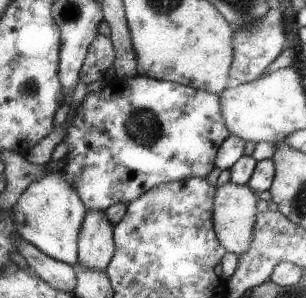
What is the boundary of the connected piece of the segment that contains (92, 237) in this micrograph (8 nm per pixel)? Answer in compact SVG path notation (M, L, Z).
M89 210L81 232L80 264L106 271L115 254L114 230L105 210Z

